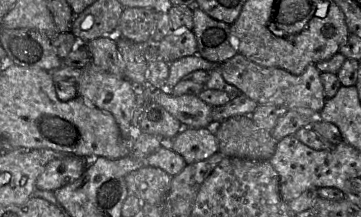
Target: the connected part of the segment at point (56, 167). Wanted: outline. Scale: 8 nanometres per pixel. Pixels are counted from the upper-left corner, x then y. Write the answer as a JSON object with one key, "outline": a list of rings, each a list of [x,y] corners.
{"outline":[[[67,156],[50,161],[38,176],[36,188],[55,191],[79,179],[87,168],[85,158]]]}

